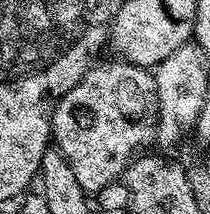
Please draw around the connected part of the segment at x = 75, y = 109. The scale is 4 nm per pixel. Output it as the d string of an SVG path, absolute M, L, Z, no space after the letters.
M127 61L112 62L116 63L97 62L89 67L69 91L55 100L50 112L51 142L66 157L74 177L78 177L78 185L86 193L100 191L115 179L117 182L129 163L153 146L156 137L160 110L155 74Z

